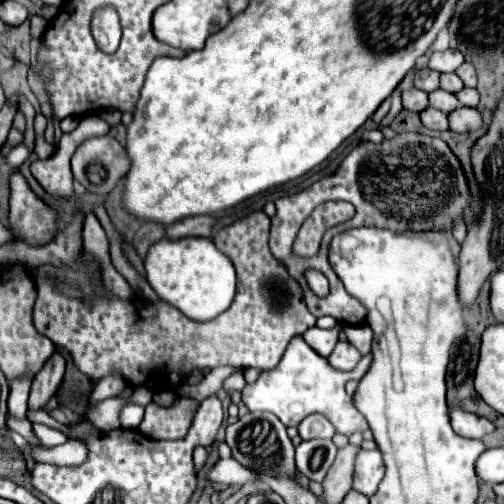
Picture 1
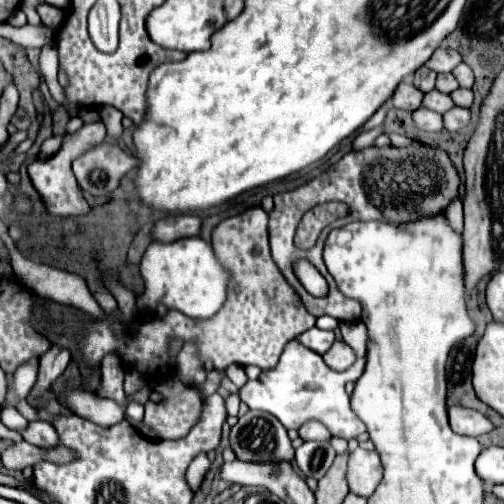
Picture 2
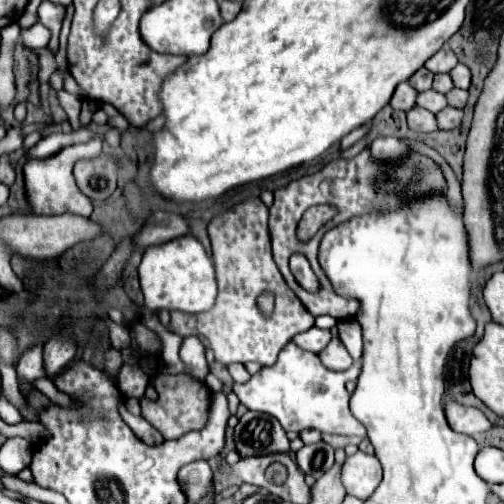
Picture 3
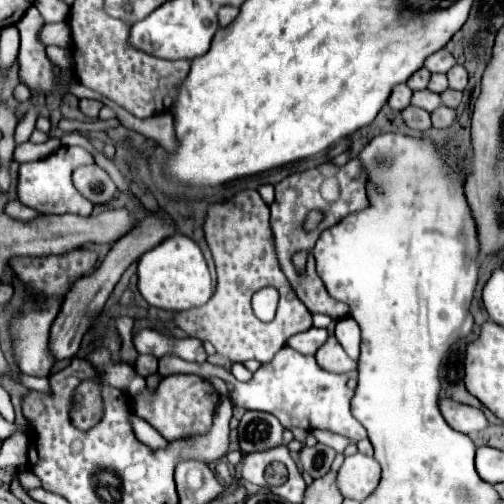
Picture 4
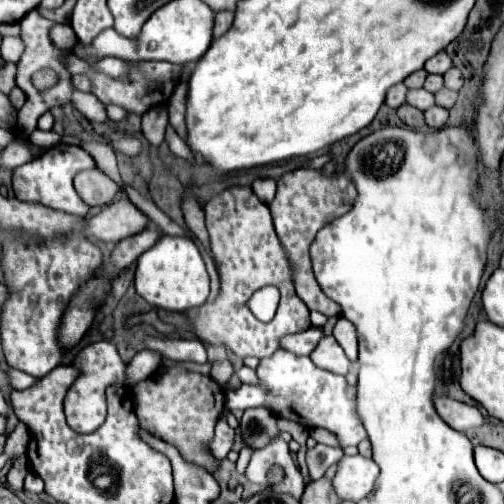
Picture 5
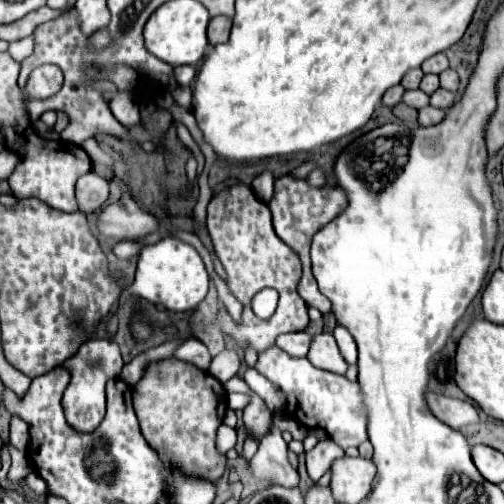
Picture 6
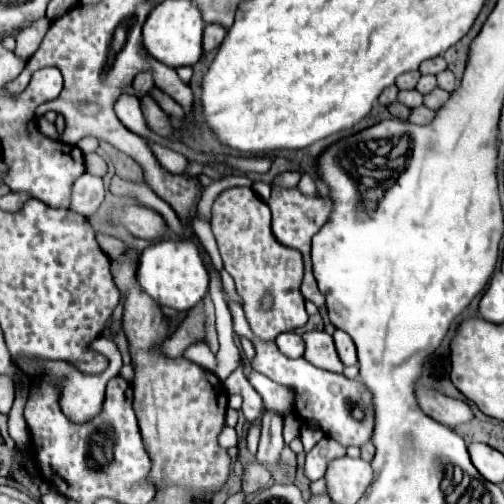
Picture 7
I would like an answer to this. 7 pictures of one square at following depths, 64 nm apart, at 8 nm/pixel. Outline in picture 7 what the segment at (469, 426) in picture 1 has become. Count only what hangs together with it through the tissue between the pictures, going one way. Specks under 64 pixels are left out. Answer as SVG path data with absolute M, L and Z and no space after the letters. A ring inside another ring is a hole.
M416 386L416 400L422 408L422 412L436 422L454 428L456 424L468 422L474 418L470 406L464 400L456 400L450 396L444 396L442 392L426 386Z

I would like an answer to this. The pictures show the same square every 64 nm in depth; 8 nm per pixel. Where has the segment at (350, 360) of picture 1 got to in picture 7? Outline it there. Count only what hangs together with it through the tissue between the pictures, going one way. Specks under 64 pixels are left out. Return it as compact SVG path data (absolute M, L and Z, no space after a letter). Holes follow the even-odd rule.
M312 330L312 332L304 332L302 334L304 338L304 344L306 344L306 352L304 352L304 358L322 368L322 370L330 370L330 372L342 372L342 362L336 354L336 348L334 348L334 340L330 334L326 332L318 332L318 330Z

